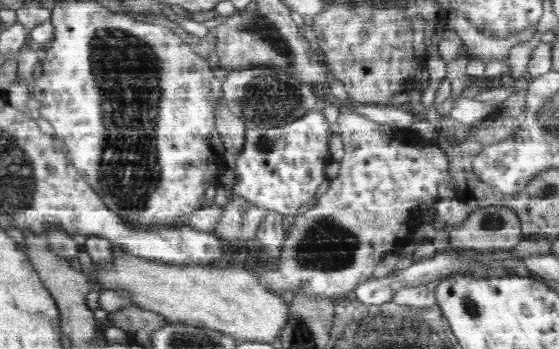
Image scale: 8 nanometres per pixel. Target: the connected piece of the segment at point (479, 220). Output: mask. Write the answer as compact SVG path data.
M485 206L472 208L467 220L459 228L448 227L444 230L450 238L450 247L475 249L478 252L493 252L496 249L514 249L523 240L519 217L509 207Z

